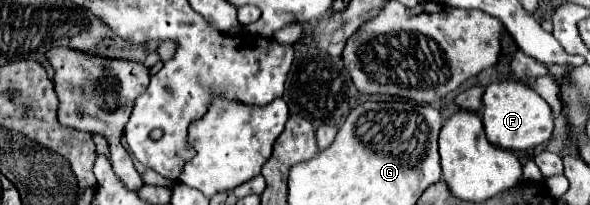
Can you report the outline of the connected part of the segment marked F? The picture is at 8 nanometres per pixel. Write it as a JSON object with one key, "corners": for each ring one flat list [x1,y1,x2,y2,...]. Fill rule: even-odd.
{"corners":[[501,80,487,86,483,96,483,126,487,140,499,148,523,152,549,140,553,132,553,114,549,116,549,104,533,90,515,80]]}

